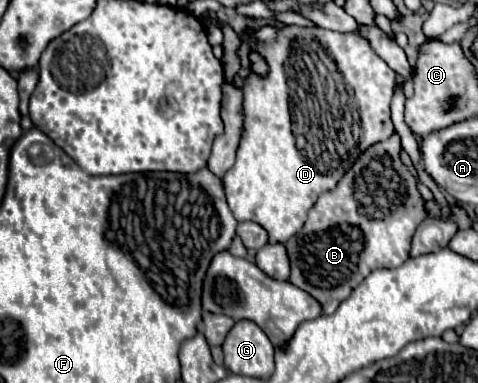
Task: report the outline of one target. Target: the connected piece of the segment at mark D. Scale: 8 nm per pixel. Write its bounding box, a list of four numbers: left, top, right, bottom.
[224,26,396,244]

